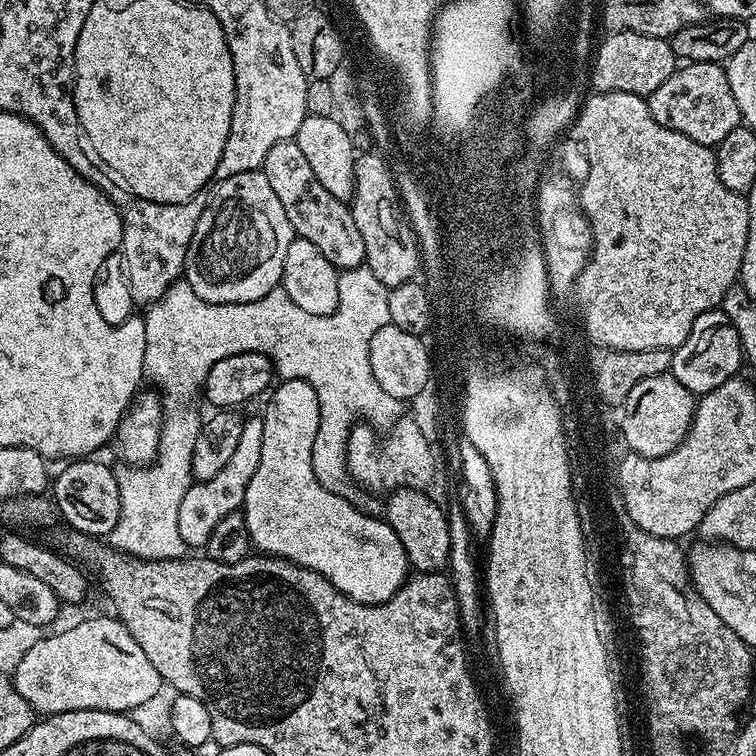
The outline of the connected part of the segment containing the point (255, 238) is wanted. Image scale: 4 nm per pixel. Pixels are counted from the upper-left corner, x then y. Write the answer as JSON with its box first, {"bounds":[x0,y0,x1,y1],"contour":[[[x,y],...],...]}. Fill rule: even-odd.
{"bounds":[183,170,294,304],"contour":[[[263,170],[239,172],[219,181],[215,188],[212,201],[204,204],[204,212],[198,218],[194,238],[188,243],[183,279],[198,298],[211,304],[245,304],[261,300],[270,294],[270,290],[277,288],[284,277],[283,263],[294,239],[290,218],[286,218],[286,206],[282,206],[278,194],[274,194]]]}

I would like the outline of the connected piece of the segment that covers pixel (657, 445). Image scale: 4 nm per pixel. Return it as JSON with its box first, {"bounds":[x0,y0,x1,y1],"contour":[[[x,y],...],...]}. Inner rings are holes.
{"bounds":[618,374,697,460],"contour":[[[670,374],[642,378],[642,382],[626,394],[626,402],[618,416],[627,451],[651,460],[670,454],[688,437],[688,427],[692,425],[692,415],[696,413],[696,402],[697,397]]]}

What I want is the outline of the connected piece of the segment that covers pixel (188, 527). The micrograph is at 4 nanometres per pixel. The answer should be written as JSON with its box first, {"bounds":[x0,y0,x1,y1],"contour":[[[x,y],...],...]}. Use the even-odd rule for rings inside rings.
{"bounds":[180,418,262,550],"contour":[[[259,418],[245,419],[242,438],[238,438],[238,450],[234,450],[234,458],[226,462],[218,479],[209,480],[203,485],[204,492],[194,498],[182,502],[180,511],[180,533],[185,545],[192,550],[200,550],[207,545],[214,526],[226,518],[226,514],[237,511],[243,505],[246,486],[250,486],[250,478],[254,478],[254,470],[258,470],[258,458],[262,455],[262,422]]]}

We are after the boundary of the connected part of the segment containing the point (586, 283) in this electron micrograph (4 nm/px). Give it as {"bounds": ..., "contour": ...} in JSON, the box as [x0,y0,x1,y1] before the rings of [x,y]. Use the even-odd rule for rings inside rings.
{"bounds":[574,91,750,350],"contour":[[[593,91],[591,95],[583,101],[574,121],[575,139],[582,142],[586,158],[588,154],[588,177],[585,178],[584,185],[580,184],[578,188],[579,208],[588,220],[592,233],[591,253],[574,281],[575,287],[580,287],[578,306],[584,312],[592,339],[601,344],[616,345],[624,350],[675,350],[682,346],[682,342],[686,342],[686,334],[690,334],[694,318],[698,318],[698,314],[703,312],[719,309],[724,297],[733,291],[734,285],[739,281],[742,253],[746,250],[746,229],[750,224],[750,218],[746,215],[746,199],[741,193],[722,186],[722,178],[718,178],[715,151],[694,142],[694,138],[686,138],[686,134],[678,134],[678,130],[670,130],[654,122],[645,97],[625,92]]]}

